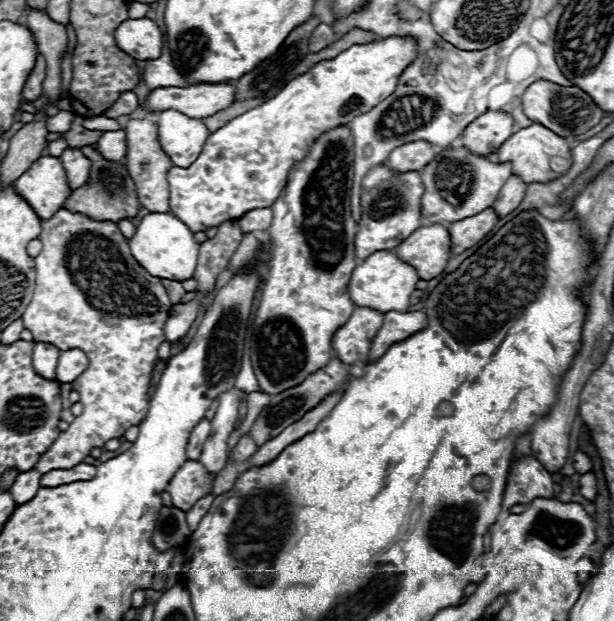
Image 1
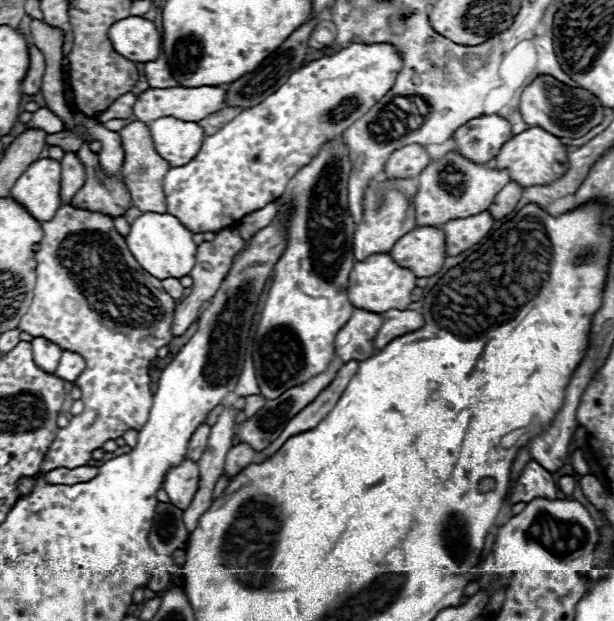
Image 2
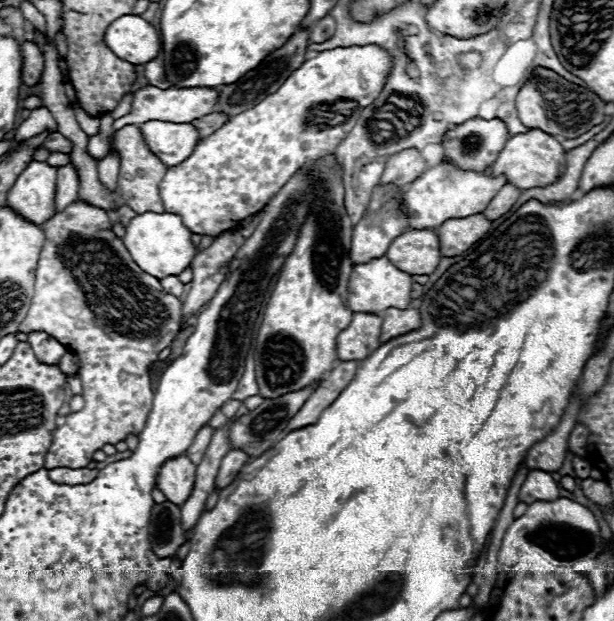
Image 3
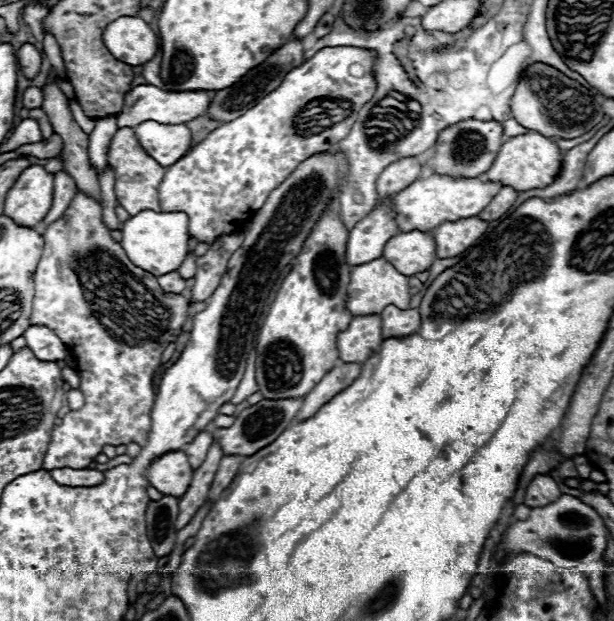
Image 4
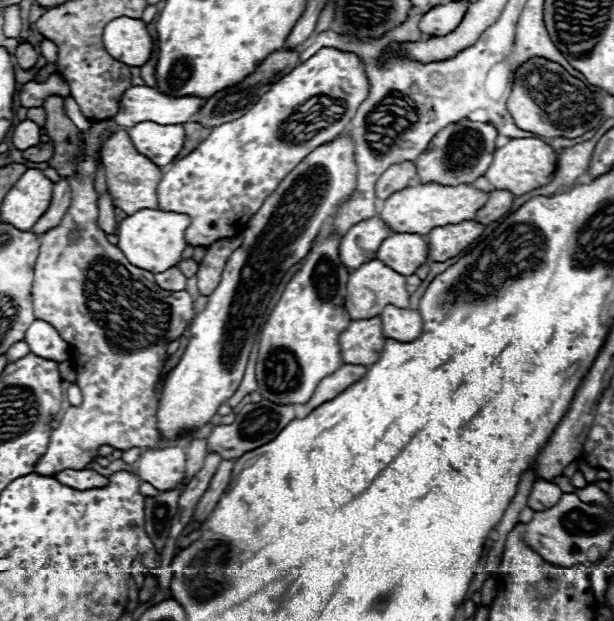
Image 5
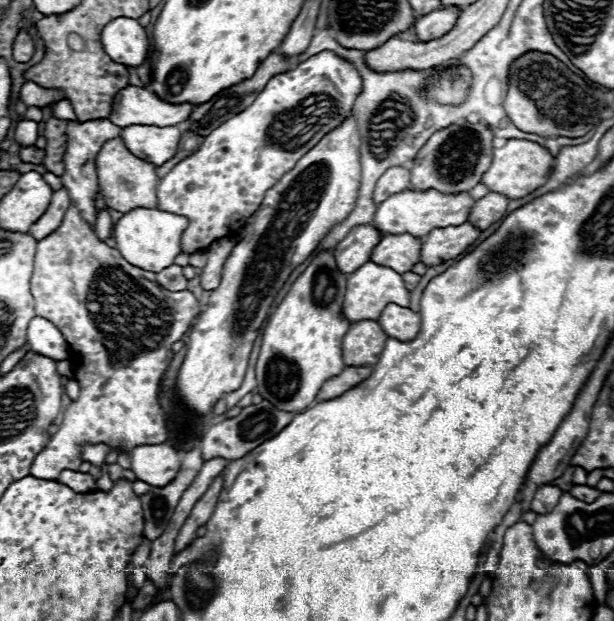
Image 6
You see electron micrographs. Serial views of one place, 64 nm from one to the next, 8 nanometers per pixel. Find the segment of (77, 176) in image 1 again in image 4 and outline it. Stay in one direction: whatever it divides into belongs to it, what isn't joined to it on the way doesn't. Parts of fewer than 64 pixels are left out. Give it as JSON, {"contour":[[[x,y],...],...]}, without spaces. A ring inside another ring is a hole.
{"contour":[[[58,172],[56,174],[56,178],[54,178],[54,198],[52,198],[52,210],[44,216],[44,220],[42,222],[38,222],[38,226],[36,226],[36,230],[38,228],[46,228],[46,226],[50,226],[50,222],[56,222],[62,214],[64,214],[64,210],[70,206],[70,202],[72,202],[72,198],[74,198],[74,194],[76,194],[76,182],[66,174],[66,172]]]}

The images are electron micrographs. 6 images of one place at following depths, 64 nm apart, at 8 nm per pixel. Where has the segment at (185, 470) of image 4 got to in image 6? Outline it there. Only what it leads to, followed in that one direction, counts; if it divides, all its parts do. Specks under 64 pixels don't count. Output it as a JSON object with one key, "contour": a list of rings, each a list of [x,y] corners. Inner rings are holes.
{"contour":[[[144,444],[134,448],[116,446],[110,450],[118,454],[128,454],[136,478],[150,486],[166,486],[174,480],[180,468],[178,452],[168,444]]]}

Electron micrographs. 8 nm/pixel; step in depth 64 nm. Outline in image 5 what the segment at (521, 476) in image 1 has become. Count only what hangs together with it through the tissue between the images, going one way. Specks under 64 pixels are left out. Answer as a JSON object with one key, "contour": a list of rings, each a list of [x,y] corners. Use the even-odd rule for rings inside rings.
{"contour":[[[536,480],[530,490],[530,496],[528,496],[528,506],[536,512],[548,510],[560,500],[560,496],[562,496],[562,490],[556,484],[552,484],[548,480]]]}

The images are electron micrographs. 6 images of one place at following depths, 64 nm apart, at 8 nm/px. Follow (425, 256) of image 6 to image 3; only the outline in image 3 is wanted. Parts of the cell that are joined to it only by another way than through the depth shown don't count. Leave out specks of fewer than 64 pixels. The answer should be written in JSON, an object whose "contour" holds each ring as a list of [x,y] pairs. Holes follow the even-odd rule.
{"contour":[[[482,214],[446,220],[436,230],[436,234],[440,238],[442,256],[458,256],[458,254],[466,252],[488,230],[490,230],[490,222]]]}

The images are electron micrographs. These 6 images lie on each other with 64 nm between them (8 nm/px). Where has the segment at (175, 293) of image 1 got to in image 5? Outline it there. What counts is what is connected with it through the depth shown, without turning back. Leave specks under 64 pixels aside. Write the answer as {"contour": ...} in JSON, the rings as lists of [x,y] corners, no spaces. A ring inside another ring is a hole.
{"contour":[[[172,266],[170,270],[156,274],[156,284],[160,288],[164,288],[164,290],[178,292],[178,290],[184,290],[186,288],[186,276],[180,272],[178,266]]]}

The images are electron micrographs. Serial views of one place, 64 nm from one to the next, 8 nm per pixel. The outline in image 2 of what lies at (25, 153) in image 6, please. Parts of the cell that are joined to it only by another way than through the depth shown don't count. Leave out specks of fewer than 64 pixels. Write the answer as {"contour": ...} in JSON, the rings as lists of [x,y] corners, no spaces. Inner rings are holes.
{"contour":[[[58,132],[46,136],[48,146],[60,146],[64,152],[76,152],[82,144],[82,140],[74,132]]]}

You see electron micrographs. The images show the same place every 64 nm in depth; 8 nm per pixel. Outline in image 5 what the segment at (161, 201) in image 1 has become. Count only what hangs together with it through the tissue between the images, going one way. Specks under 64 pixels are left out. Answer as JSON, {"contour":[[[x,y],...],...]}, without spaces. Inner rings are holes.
{"contour":[[[124,130],[112,134],[104,142],[104,146],[100,150],[100,164],[104,166],[106,186],[112,196],[112,204],[116,208],[120,208],[126,214],[134,214],[142,208],[158,208],[156,186],[162,178],[162,170],[152,160],[148,160],[146,156],[136,152],[136,148],[132,146],[132,142]]]}

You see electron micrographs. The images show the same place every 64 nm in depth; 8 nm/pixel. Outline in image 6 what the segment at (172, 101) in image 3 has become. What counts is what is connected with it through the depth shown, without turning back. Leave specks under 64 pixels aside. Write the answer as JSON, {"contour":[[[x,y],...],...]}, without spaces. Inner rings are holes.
{"contour":[[[126,86],[114,96],[108,120],[120,128],[132,124],[174,126],[184,122],[192,110],[192,104],[168,104],[146,88]]]}

